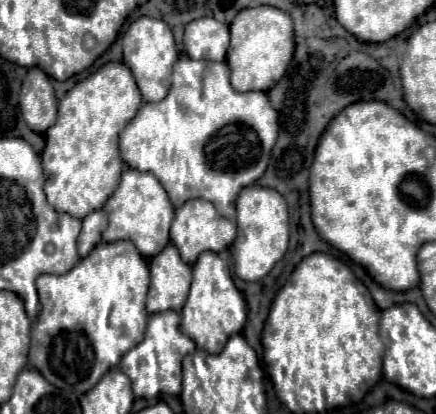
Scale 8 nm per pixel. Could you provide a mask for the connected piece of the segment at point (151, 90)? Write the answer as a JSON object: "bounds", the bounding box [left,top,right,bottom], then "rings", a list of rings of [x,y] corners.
{"bounds":[122,17,178,101],"rings":[[[140,17],[124,33],[122,47],[124,47],[124,63],[130,67],[134,79],[138,83],[138,89],[142,93],[142,99],[144,101],[162,101],[170,89],[172,65],[178,59],[178,51],[176,51],[176,43],[174,43],[170,27],[160,19]]]}

